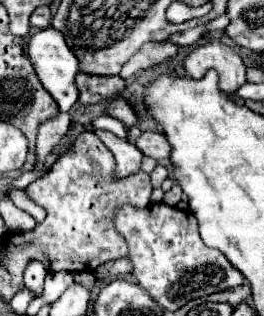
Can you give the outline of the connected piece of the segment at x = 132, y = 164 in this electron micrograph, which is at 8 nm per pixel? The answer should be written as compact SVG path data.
M95 131L95 133L105 143L105 147L115 155L119 177L127 177L127 175L133 175L139 171L143 153L133 143L129 143L127 139L119 139L111 131Z

